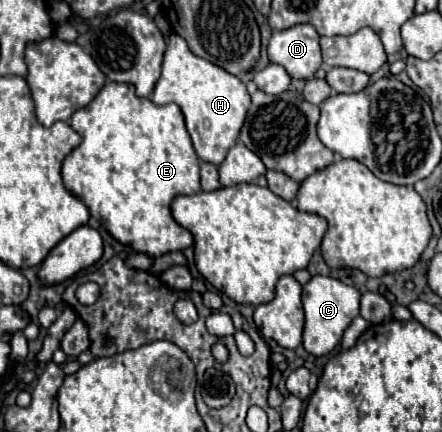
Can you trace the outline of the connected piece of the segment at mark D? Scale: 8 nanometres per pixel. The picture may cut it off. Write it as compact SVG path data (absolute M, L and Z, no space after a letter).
M295 25L273 31L267 45L269 61L285 67L293 79L313 79L321 67L319 35L313 25Z

